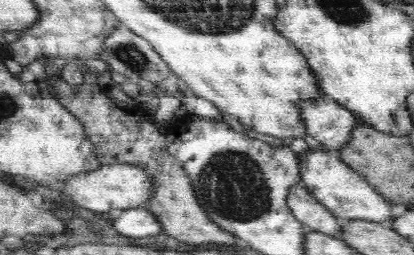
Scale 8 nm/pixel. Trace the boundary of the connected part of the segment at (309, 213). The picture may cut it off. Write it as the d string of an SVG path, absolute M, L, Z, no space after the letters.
M302 184L289 188L287 206L293 216L303 224L306 233L318 232L340 237L343 224Z

